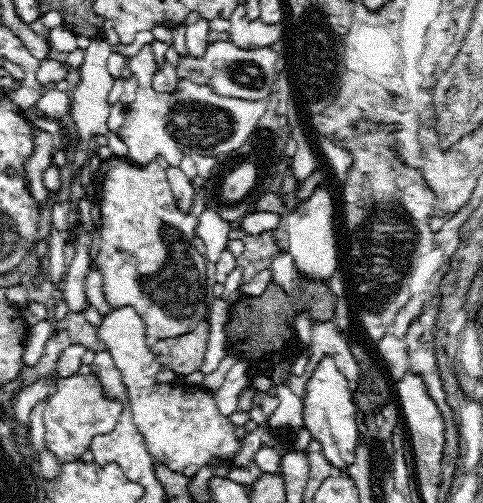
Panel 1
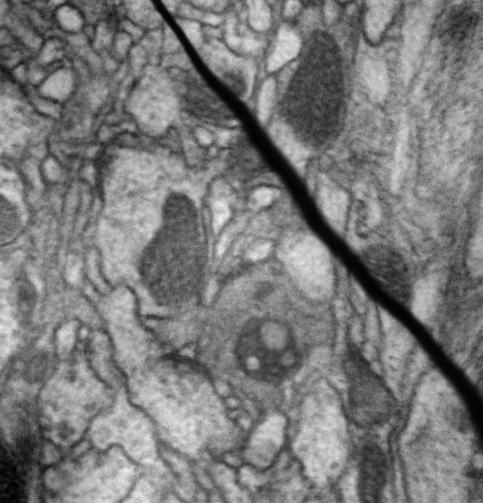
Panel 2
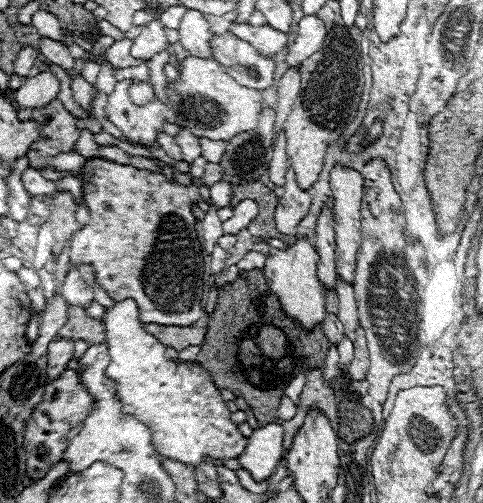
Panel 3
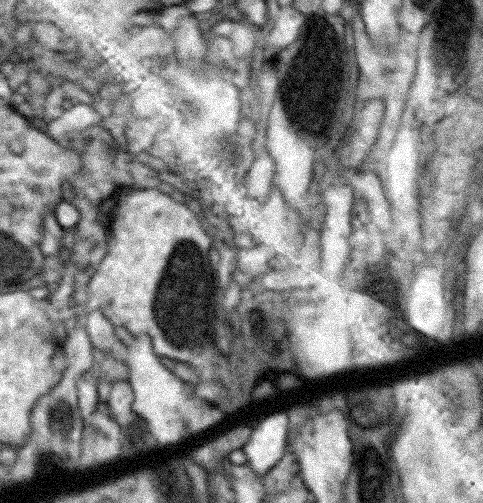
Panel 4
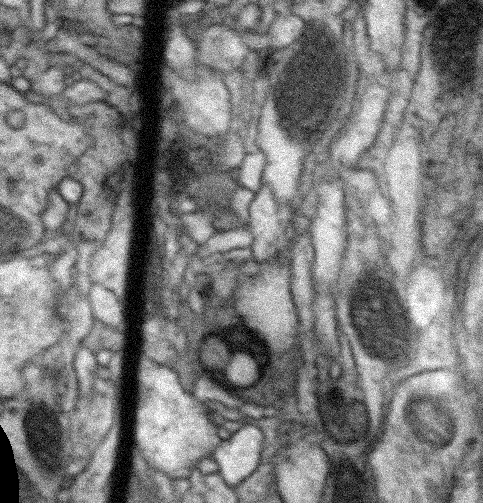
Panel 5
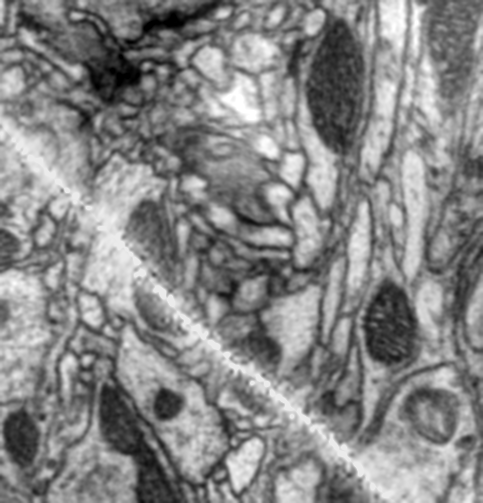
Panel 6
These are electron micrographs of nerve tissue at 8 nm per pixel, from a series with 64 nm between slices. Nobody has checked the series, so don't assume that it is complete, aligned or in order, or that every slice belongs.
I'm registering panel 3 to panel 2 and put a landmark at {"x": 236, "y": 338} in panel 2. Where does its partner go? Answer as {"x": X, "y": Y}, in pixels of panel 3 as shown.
{"x": 237, "y": 342}

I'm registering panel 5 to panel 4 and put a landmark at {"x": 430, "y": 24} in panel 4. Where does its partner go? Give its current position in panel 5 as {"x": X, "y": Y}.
{"x": 434, "y": 22}

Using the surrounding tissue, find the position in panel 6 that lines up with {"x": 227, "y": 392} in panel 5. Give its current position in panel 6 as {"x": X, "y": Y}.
{"x": 244, "y": 404}

